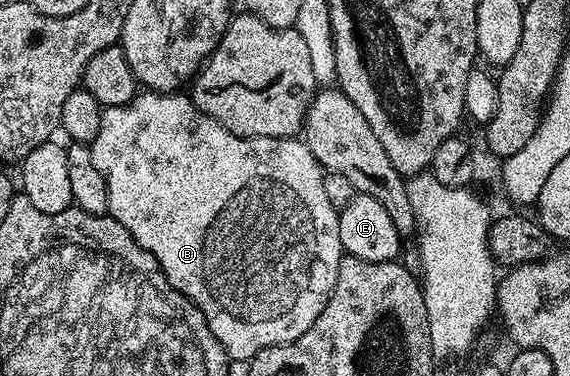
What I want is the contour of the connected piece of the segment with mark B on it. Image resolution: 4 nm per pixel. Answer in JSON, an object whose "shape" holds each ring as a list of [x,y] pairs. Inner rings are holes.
{"shape":[[[139,92],[129,104],[104,109],[101,132],[97,132],[97,136],[89,145],[93,164],[97,164],[97,172],[105,176],[107,214],[116,218],[129,232],[129,236],[133,236],[133,240],[141,244],[141,248],[145,248],[154,256],[177,293],[185,295],[203,313],[209,324],[209,332],[217,336],[217,340],[227,349],[228,359],[250,360],[265,347],[286,346],[289,342],[295,342],[297,336],[313,328],[317,316],[321,316],[337,284],[337,272],[345,255],[341,244],[339,210],[329,204],[329,195],[325,192],[323,179],[325,171],[313,156],[313,152],[309,152],[306,142],[298,137],[242,138],[197,109],[186,93]]]}

